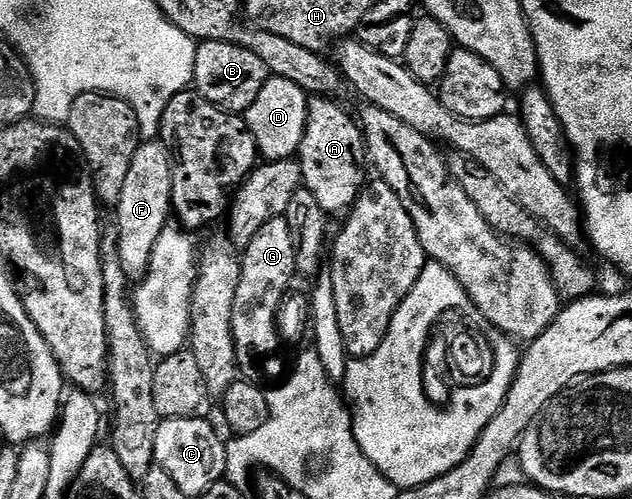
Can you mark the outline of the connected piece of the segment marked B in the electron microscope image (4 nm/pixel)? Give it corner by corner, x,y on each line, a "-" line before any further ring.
203,42
195,52
192,85
196,93
230,114
244,115
245,110
255,104
255,96
259,96
263,84
270,77
267,64
263,64
255,52
247,52
247,48
242,46
230,42

